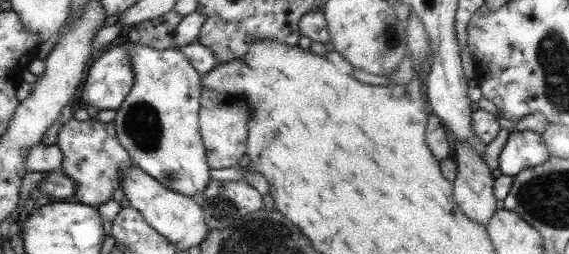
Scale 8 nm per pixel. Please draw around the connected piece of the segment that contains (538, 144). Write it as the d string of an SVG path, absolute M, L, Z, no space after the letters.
M512 131L497 158L497 169L504 176L516 176L521 170L542 164L550 156L540 134Z

